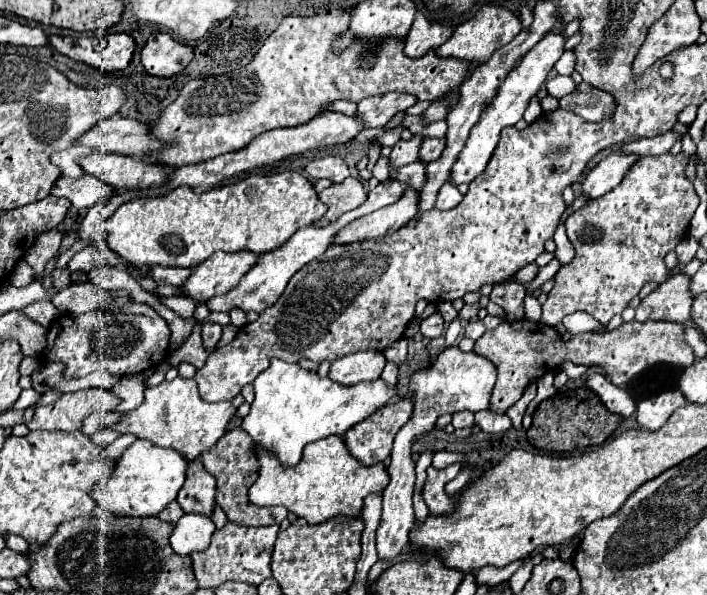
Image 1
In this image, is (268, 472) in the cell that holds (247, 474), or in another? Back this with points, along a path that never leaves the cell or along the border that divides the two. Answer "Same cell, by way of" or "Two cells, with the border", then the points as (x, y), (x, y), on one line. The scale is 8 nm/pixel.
Two cells, with the border (256, 449), (260, 464), (259, 477), (249, 490), (249, 500), (255, 506), (260, 507), (284, 506), (289, 512)

